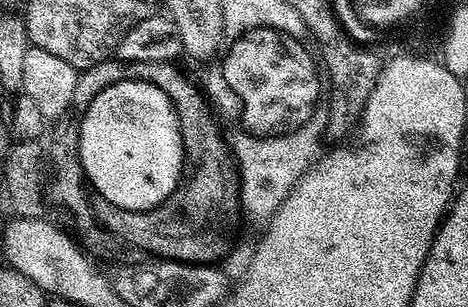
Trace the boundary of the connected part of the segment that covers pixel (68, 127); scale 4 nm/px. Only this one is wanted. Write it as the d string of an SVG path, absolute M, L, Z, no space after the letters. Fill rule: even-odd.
M113 57L106 61L92 65L90 69L77 74L74 94L71 97L72 103L66 107L65 112L60 113L51 122L48 131L48 143L46 142L46 159L48 162L48 184L46 193L49 206L54 209L54 216L60 219L89 219L94 215L87 182L84 178L84 166L81 164L80 155L80 133L81 121L84 119L85 111L94 97L109 88L112 84L120 84L122 81L142 81L143 83L154 84L154 75L148 75L148 62L134 62ZM60 218L60 219L59 219Z

